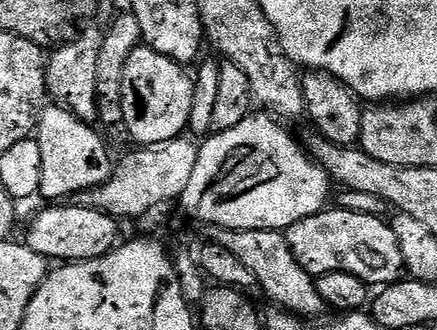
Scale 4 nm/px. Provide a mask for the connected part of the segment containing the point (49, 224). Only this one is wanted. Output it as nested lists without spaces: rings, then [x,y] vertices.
[[[52,203],[28,225],[26,244],[52,263],[93,261],[116,248],[121,240],[117,218],[97,209],[86,209],[79,203]]]

